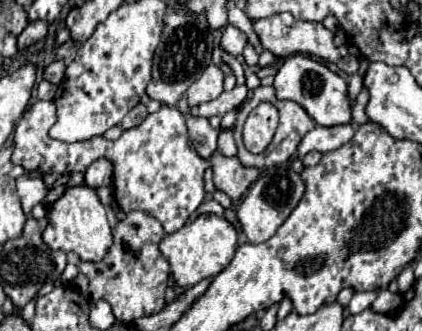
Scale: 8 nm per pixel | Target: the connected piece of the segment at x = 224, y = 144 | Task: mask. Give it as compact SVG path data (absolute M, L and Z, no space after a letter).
M220 129L220 133L218 133L218 151L226 153L228 157L236 155L236 145L234 145L230 129Z

